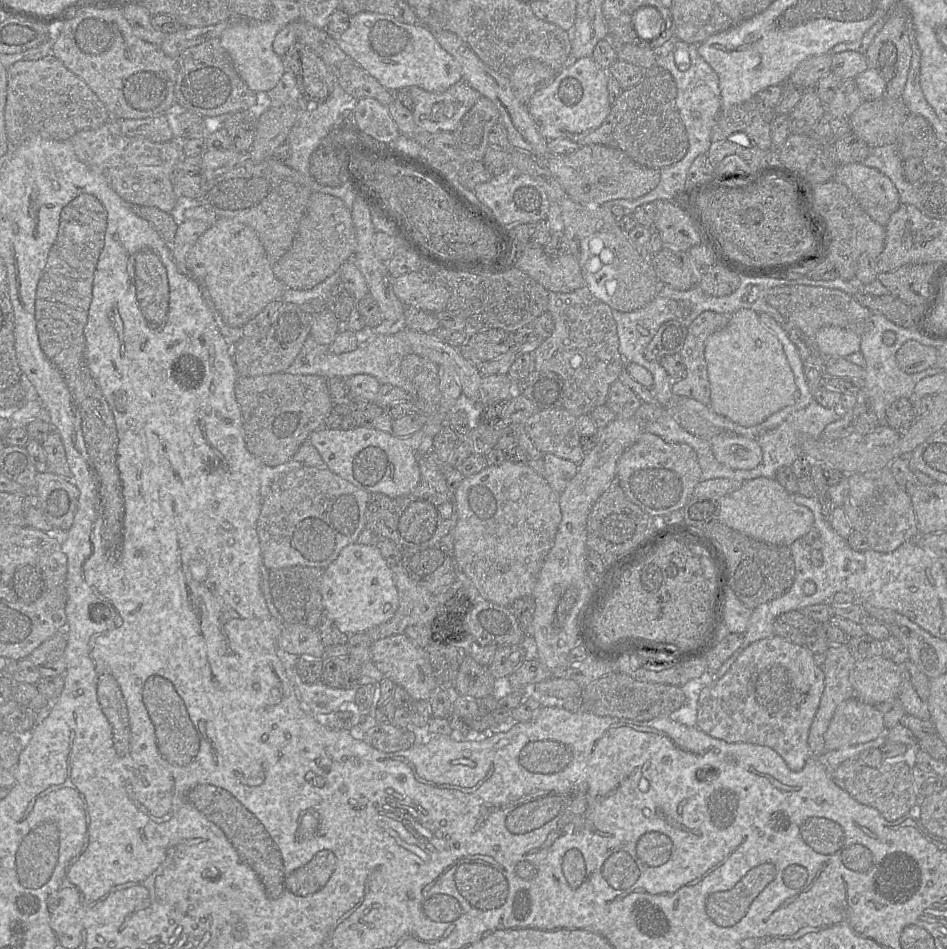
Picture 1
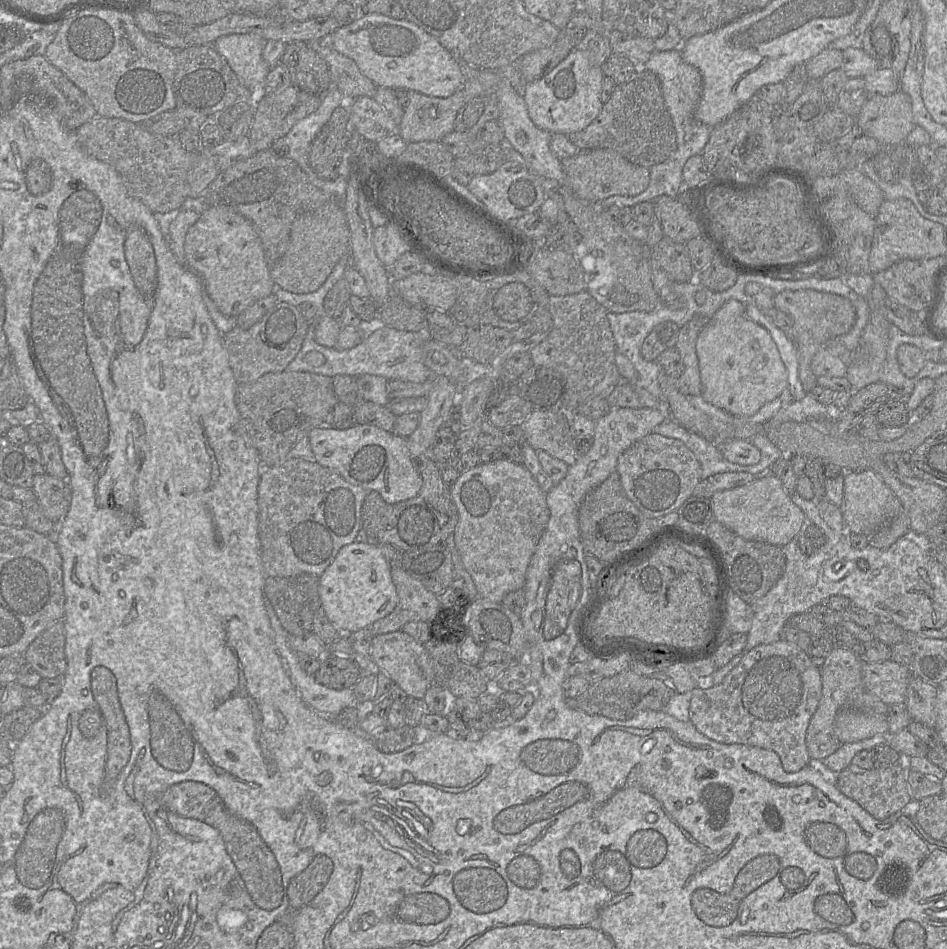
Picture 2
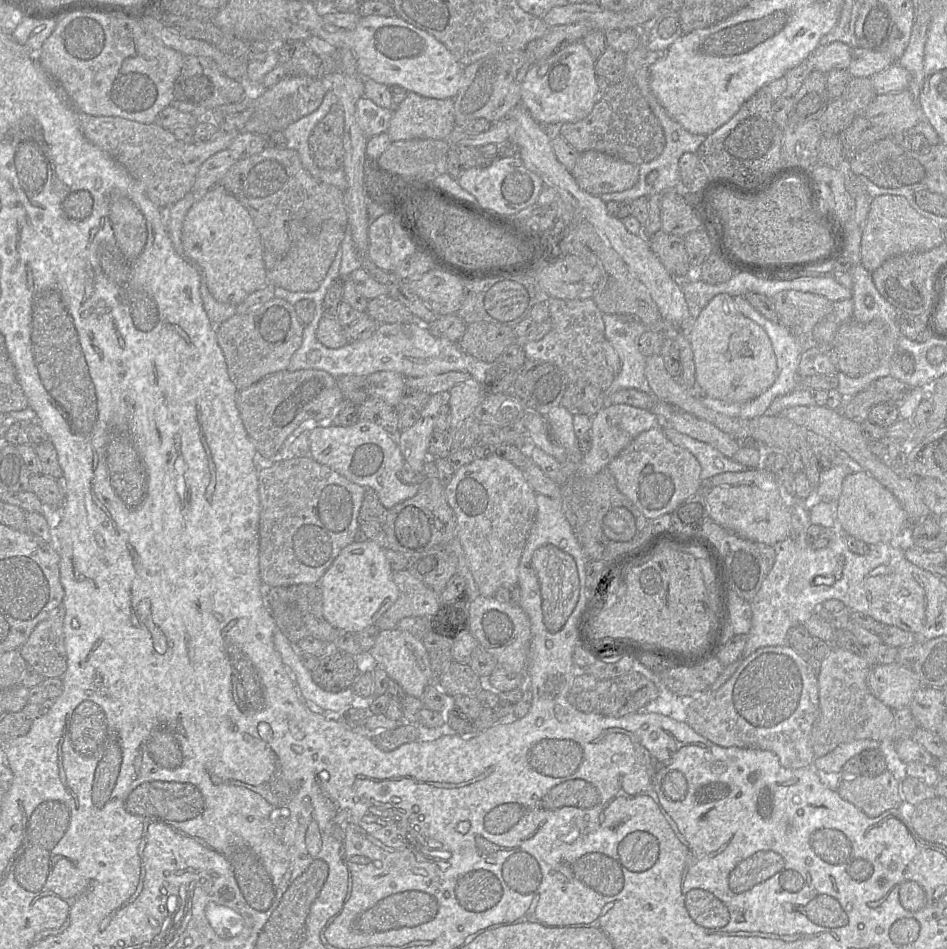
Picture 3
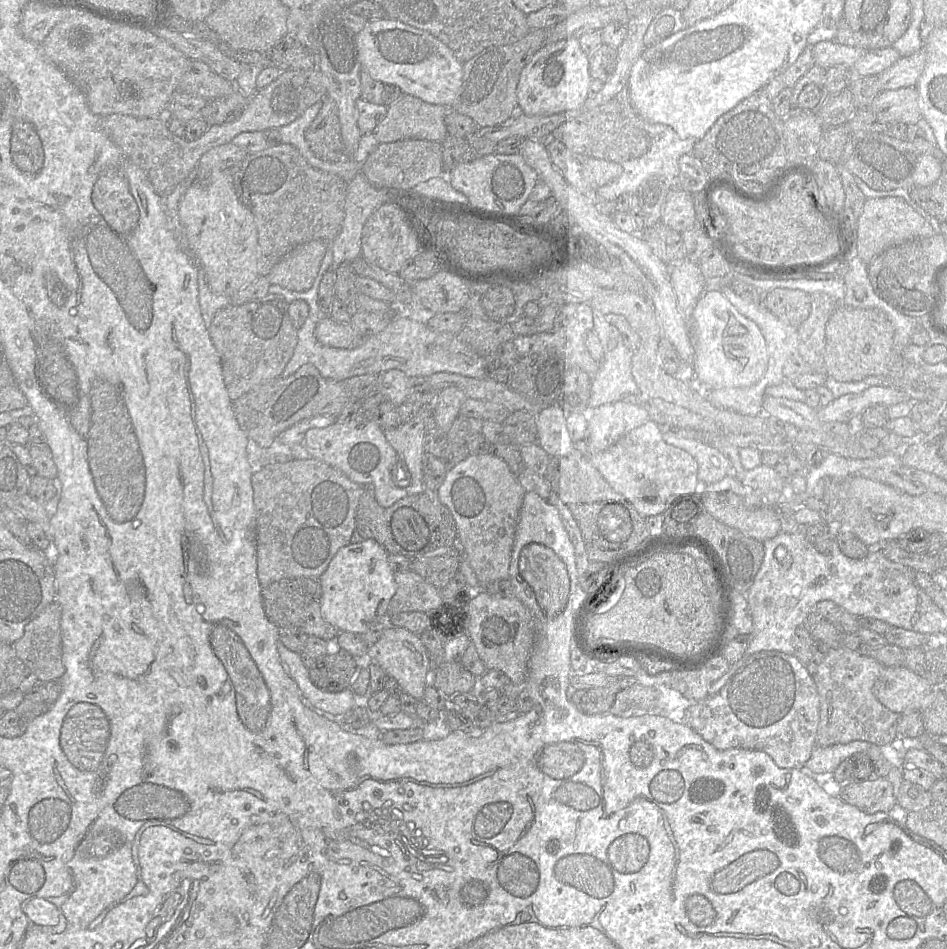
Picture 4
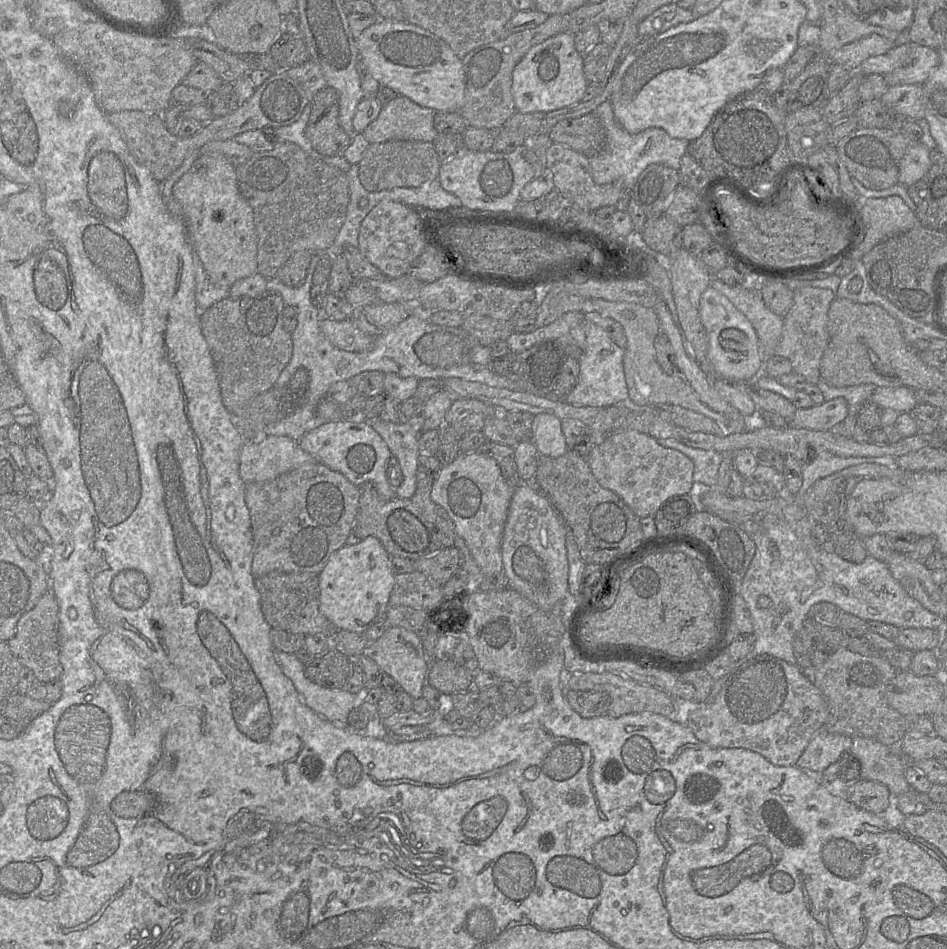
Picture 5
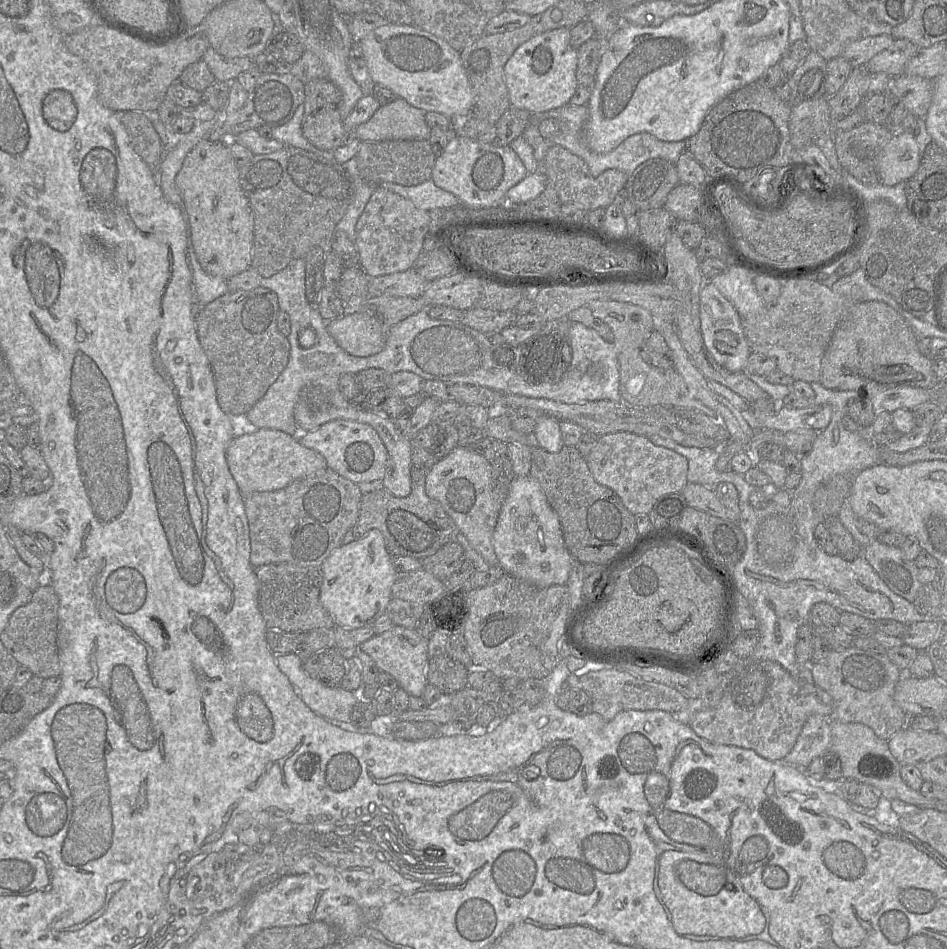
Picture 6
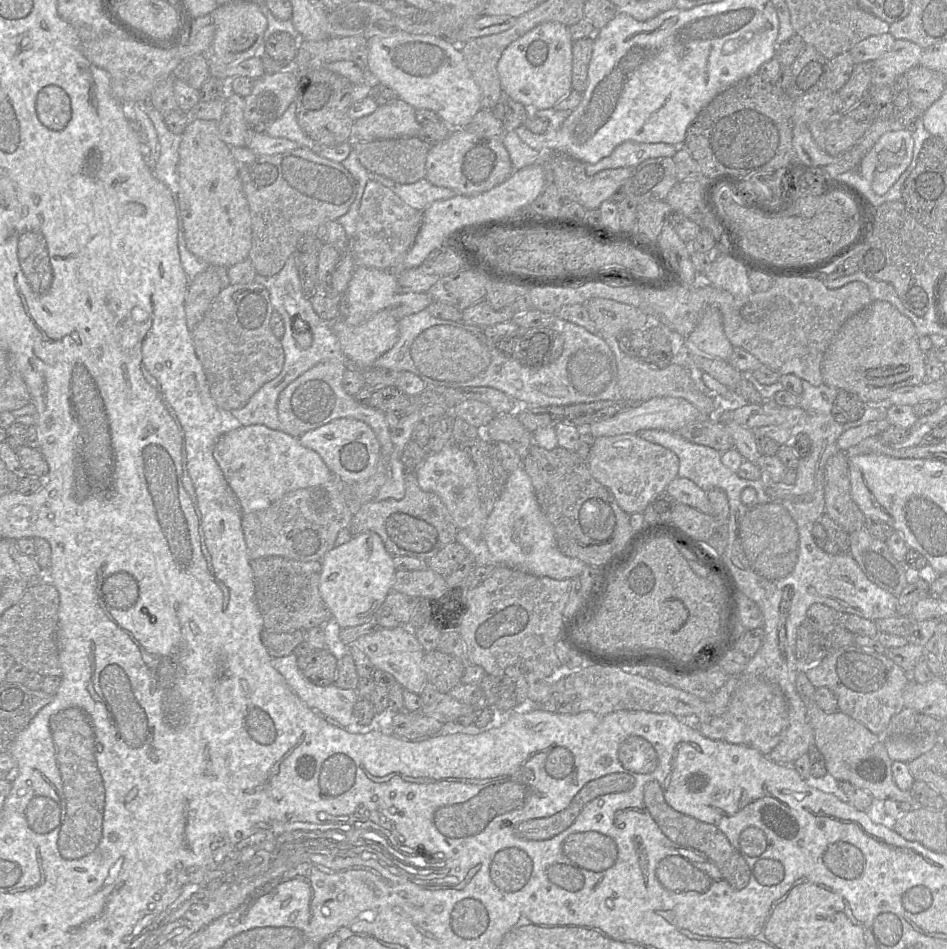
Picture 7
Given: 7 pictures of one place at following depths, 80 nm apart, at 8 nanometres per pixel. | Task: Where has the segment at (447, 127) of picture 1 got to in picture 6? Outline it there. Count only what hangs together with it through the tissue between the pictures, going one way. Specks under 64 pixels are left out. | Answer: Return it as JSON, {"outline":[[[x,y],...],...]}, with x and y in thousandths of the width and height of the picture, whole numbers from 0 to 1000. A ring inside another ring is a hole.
{"outline":[[[419,102],[401,112],[389,128],[378,132],[373,143],[381,150],[452,148],[454,134],[449,120],[449,117]]]}

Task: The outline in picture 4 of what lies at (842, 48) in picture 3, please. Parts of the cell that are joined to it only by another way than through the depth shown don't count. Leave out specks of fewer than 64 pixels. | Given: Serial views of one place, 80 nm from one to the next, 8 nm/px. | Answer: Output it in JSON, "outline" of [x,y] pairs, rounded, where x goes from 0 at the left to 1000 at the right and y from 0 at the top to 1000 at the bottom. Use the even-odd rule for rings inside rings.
{"outline":[[[868,43],[857,48],[861,67],[874,73],[880,70],[900,72],[914,55],[912,52]]]}

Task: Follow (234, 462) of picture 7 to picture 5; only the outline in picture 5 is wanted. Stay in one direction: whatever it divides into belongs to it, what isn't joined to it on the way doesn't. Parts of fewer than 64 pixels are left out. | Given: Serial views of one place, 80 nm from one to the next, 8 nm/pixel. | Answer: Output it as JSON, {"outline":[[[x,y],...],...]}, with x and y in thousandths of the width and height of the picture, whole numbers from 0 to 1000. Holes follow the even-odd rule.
{"outline":[[[281,458],[259,465],[253,474],[252,499],[261,510],[280,508],[318,492],[322,489],[336,487],[329,479],[321,475],[315,466],[302,459]]]}

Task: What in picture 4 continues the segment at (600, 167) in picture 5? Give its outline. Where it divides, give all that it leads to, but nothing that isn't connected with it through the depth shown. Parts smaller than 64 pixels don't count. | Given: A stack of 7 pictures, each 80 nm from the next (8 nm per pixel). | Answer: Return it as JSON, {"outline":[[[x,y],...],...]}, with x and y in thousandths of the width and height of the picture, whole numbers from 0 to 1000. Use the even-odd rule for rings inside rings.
{"outline":[[[686,131],[686,157],[677,165],[656,172],[658,181],[648,191],[630,198],[630,205],[635,211],[650,211],[659,203],[672,203],[676,194],[685,185],[703,187],[715,190],[717,183],[717,166],[731,160],[732,154],[738,146],[719,145],[707,133],[701,131]]]}

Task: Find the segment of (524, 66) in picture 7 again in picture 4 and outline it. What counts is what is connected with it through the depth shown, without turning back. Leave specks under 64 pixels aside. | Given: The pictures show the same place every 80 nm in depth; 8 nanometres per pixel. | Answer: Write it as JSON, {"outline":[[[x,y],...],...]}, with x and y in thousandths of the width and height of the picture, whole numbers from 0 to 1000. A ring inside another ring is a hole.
{"outline":[[[599,40],[585,45],[576,45],[550,75],[545,94],[547,117],[558,122],[580,122],[610,115],[621,103],[624,84],[622,59],[614,52],[610,40]]]}

